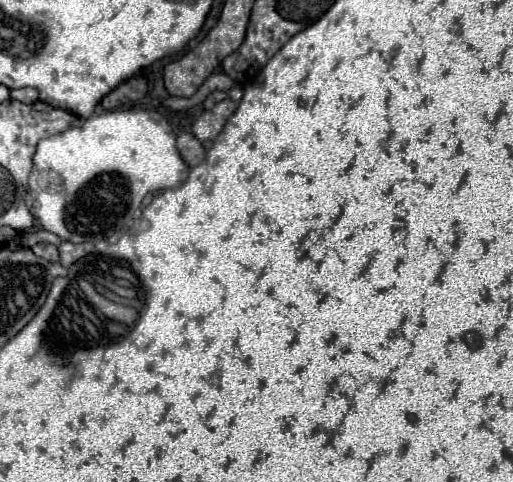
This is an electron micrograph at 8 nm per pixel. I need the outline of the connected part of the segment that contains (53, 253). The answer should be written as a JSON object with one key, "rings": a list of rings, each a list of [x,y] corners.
{"rings":[[[35,244],[31,250],[49,262],[59,262],[59,250],[53,244]]]}

